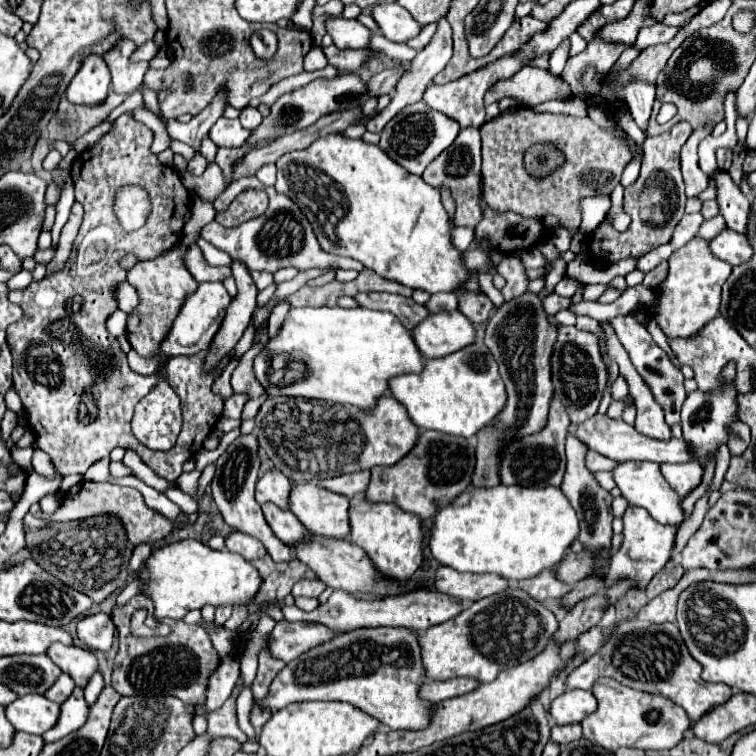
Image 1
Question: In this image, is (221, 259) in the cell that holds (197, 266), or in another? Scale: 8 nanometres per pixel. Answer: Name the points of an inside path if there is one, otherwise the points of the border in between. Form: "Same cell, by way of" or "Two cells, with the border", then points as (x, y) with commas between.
Two cells, with the border (196, 244), (200, 247), (208, 264), (217, 267), (231, 267)

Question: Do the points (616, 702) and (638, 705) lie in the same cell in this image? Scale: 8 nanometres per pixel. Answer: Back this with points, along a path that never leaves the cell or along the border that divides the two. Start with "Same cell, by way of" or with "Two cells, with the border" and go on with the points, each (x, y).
Same cell, by way of (627, 709)

